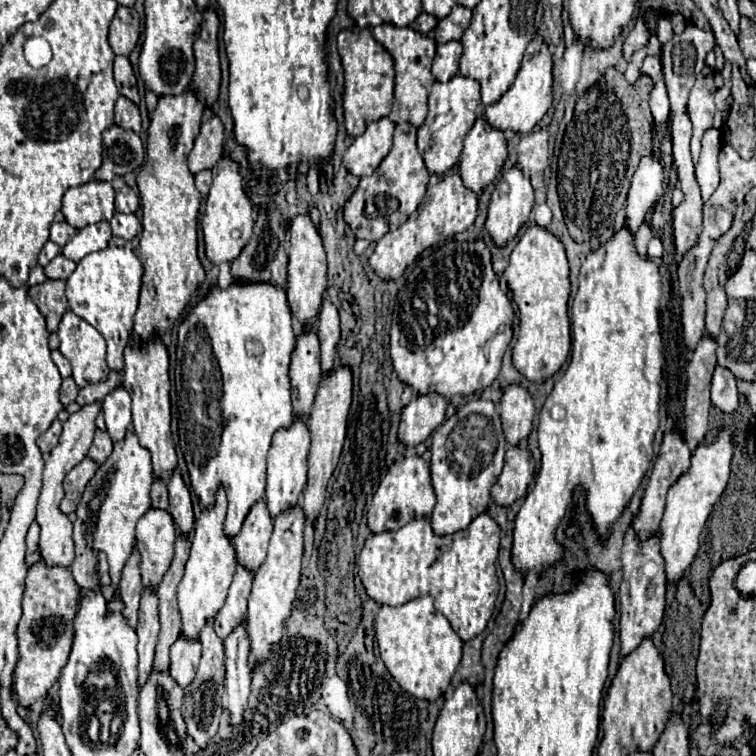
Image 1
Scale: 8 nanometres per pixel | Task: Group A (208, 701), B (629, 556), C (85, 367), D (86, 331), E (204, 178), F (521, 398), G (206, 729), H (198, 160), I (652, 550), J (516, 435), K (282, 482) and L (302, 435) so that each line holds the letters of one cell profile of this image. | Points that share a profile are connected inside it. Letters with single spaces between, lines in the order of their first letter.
A G
B I
C D
E
F J
H
K L

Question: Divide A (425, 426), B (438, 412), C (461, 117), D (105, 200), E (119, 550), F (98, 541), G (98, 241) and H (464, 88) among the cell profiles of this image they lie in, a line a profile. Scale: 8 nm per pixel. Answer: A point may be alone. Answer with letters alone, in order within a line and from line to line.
A B
C H
D
E F
G

